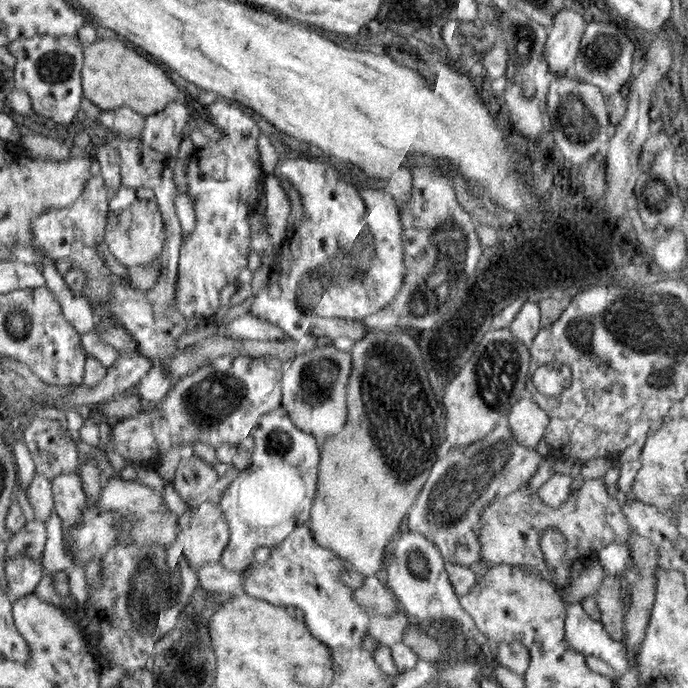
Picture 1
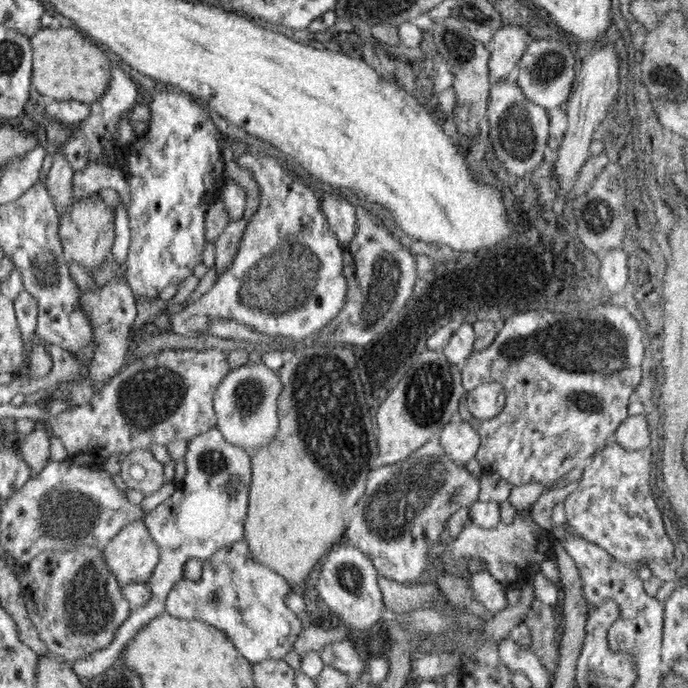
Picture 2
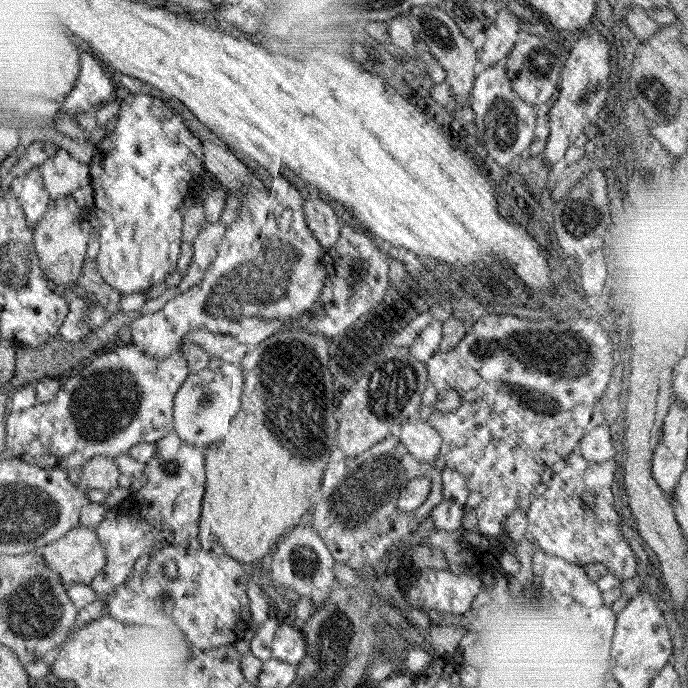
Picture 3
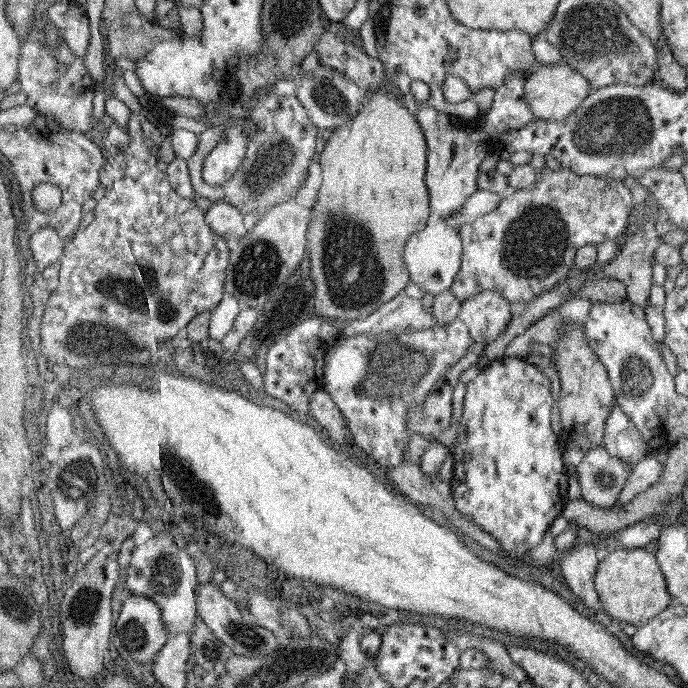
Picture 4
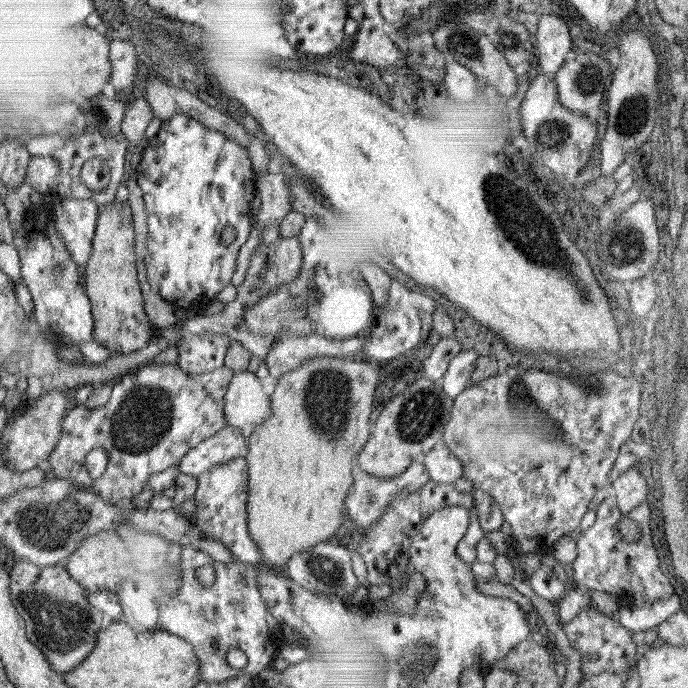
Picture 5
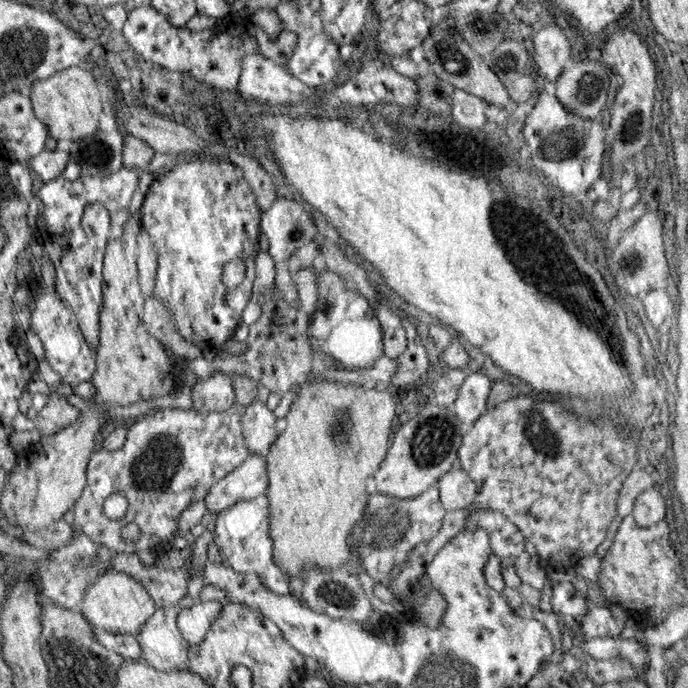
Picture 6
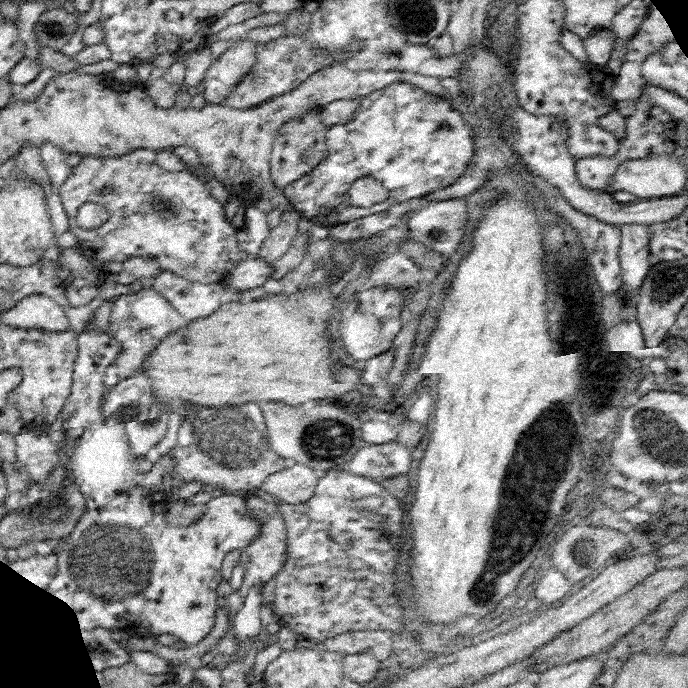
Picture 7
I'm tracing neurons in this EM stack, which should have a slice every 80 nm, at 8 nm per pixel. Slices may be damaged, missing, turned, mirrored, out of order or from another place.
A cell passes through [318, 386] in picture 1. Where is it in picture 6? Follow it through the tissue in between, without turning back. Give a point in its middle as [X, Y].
[259, 423]

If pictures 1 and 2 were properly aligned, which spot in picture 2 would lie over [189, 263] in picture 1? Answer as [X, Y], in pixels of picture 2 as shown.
[136, 254]

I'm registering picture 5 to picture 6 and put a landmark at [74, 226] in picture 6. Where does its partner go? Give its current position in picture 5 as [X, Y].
[71, 182]

